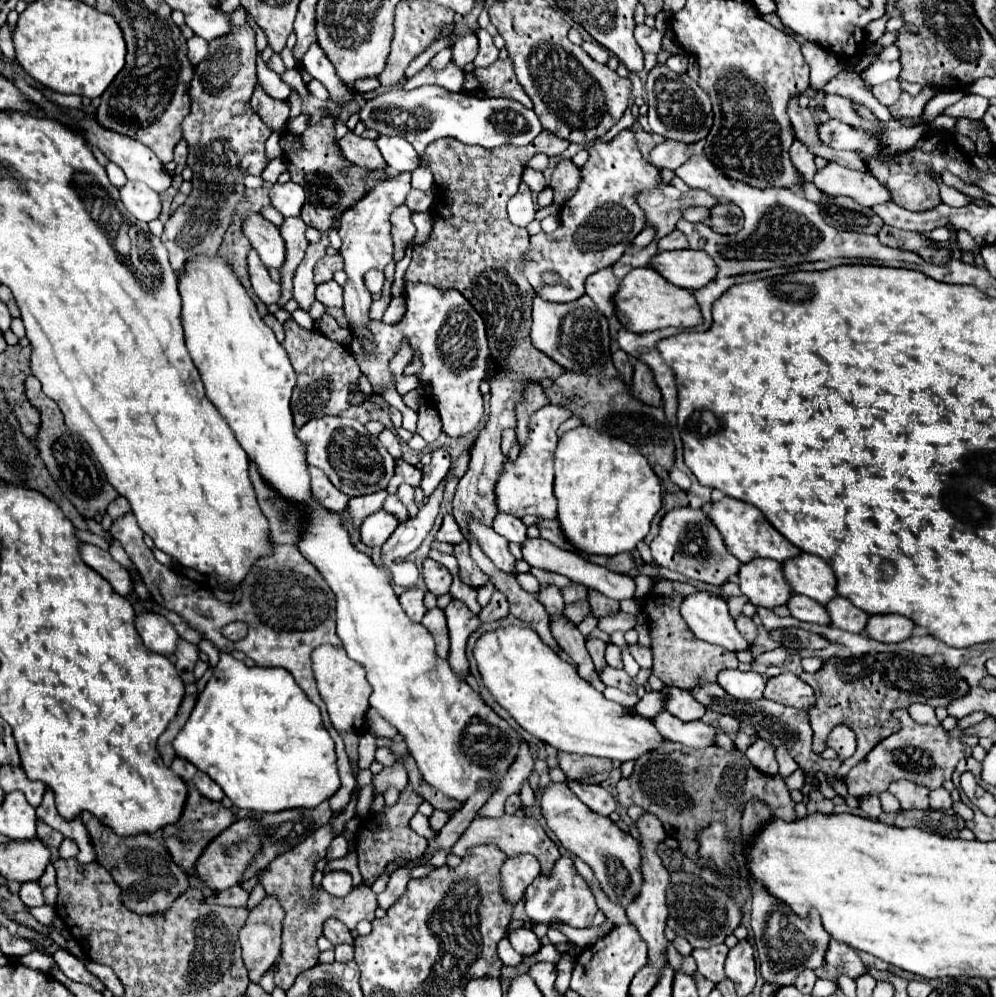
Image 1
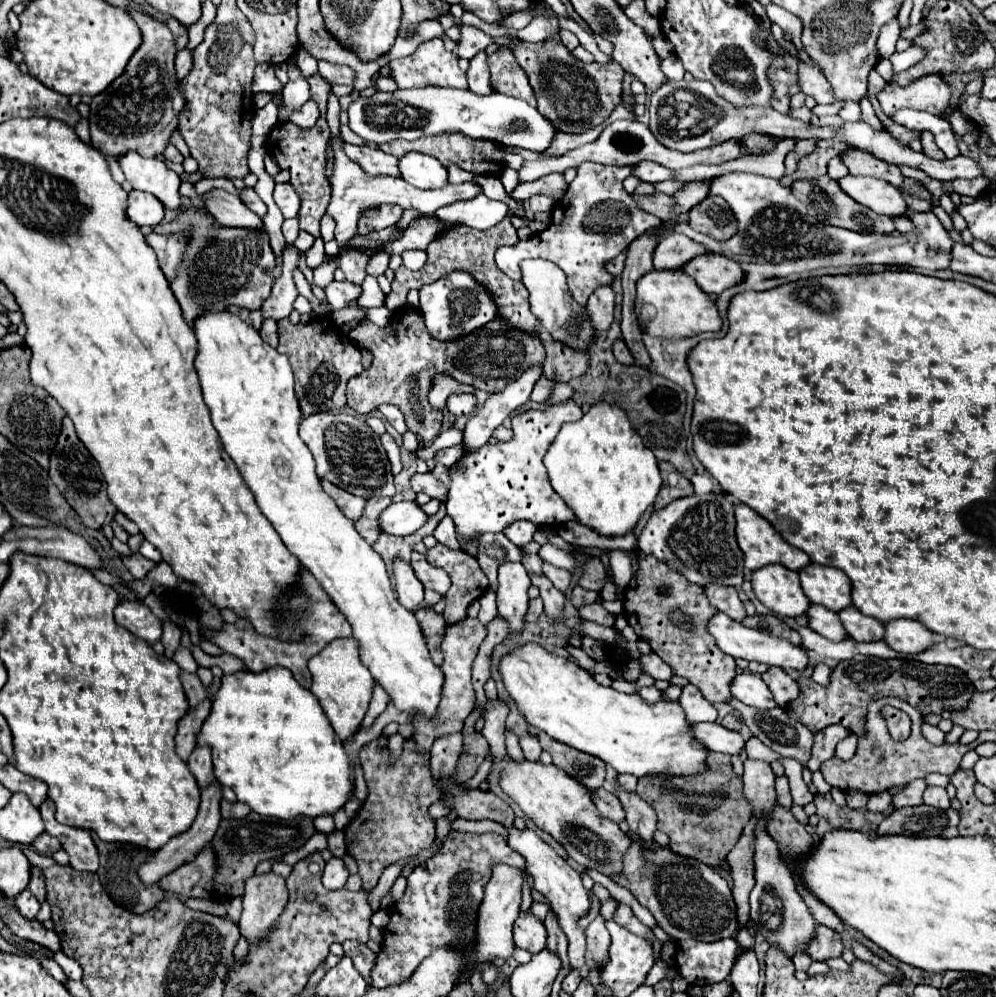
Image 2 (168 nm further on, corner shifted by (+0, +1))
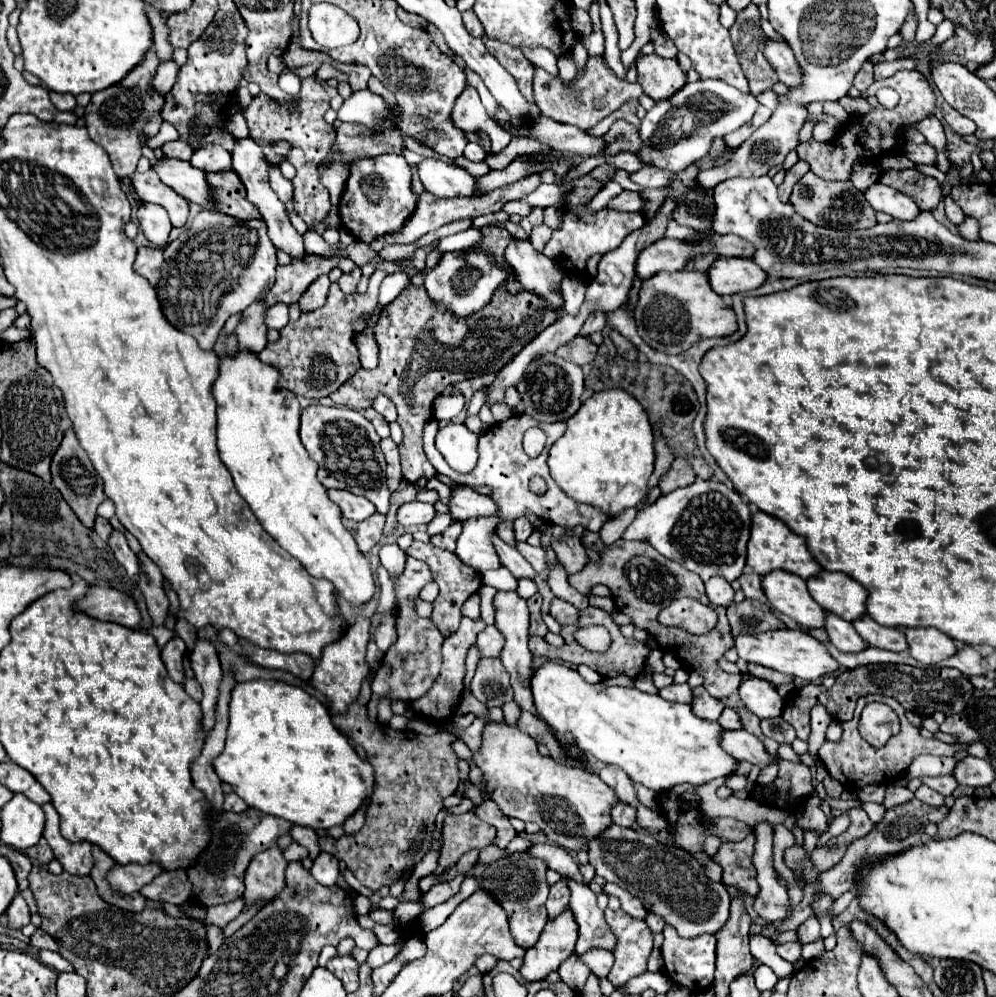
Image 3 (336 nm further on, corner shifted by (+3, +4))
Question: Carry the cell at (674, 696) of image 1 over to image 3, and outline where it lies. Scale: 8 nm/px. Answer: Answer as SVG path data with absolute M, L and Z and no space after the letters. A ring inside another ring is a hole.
M695 687L695 689L693 689L691 707L693 707L693 713L695 713L697 717L707 719L707 721L717 721L725 705L723 705L719 699L709 697L703 687Z

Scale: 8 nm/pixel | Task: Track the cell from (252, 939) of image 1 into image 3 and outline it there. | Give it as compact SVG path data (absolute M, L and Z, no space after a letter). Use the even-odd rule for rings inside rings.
M277 845L255 855L245 871L245 907L255 903L271 903L283 891L285 869L287 861Z

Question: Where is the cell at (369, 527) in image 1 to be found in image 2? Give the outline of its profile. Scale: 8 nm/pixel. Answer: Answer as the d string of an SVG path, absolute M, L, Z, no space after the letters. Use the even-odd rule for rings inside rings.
M416 502L390 504L380 516L380 530L394 536L410 536L422 528L428 514Z

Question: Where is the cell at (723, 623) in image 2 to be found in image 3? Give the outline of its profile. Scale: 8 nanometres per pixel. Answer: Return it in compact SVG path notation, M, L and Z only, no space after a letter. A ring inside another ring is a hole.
M777 629L777 631L759 633L759 635L739 635L735 637L735 649L739 651L739 657L743 661L757 663L793 677L801 677L805 681L817 681L819 677L829 675L839 667L837 661L827 653L827 649L805 631Z

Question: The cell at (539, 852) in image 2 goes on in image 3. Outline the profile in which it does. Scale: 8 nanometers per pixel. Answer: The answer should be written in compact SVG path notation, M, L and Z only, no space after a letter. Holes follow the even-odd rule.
M567 879L567 887L571 889L569 907L575 917L575 923L579 925L579 939L575 951L579 955L595 947L613 951L615 937L603 919L603 911L595 903L595 893L587 885L573 879Z

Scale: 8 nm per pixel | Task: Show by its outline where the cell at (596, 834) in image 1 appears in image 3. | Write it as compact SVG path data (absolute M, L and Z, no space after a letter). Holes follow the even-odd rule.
M491 723L483 729L483 745L473 759L483 771L491 799L505 815L521 821L535 821L551 843L567 851L589 851L589 841L611 827L609 811L617 803L615 791L589 771L543 757L537 751L537 743L521 729L507 727L505 723Z

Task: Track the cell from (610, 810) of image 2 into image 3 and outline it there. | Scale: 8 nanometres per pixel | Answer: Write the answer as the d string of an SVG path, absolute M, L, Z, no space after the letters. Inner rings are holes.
M617 803L613 809L611 809L611 819L615 825L621 825L621 827L631 827L635 823L635 809L625 805L625 803Z

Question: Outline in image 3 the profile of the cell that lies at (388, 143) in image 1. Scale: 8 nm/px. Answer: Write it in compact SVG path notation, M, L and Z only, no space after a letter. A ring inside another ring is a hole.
M423 159L417 167L423 187L437 197L467 197L475 189L475 177L441 159Z

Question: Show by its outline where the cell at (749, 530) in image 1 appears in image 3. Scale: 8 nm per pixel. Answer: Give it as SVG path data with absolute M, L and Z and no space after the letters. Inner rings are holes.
M757 511L751 515L751 537L747 541L747 563L759 575L765 575L773 569L783 569L783 571L789 571L789 573L795 573L795 575L807 579L821 571L821 565L815 563L815 559L807 551L805 539L791 533L783 521L771 517L763 511Z

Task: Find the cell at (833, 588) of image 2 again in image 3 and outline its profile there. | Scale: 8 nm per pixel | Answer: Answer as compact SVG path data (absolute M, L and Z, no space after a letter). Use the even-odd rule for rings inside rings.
M823 569L819 575L807 579L807 589L825 611L845 621L865 615L867 591L845 573Z

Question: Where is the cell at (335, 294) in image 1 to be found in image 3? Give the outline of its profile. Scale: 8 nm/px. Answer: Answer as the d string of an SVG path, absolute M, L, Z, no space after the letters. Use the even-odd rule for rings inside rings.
M355 267L351 273L343 273L337 283L339 283L339 287L343 289L343 293L355 293L359 281L361 281L361 269Z

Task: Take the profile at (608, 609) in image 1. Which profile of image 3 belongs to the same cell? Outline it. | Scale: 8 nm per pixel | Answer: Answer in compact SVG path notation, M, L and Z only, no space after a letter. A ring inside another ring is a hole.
M569 537L569 539L563 541L563 543L553 541L551 547L555 549L555 553L557 553L561 565L565 567L565 571L567 571L569 575L579 573L579 571L589 563L587 551L585 551L585 547L581 545L579 537Z

